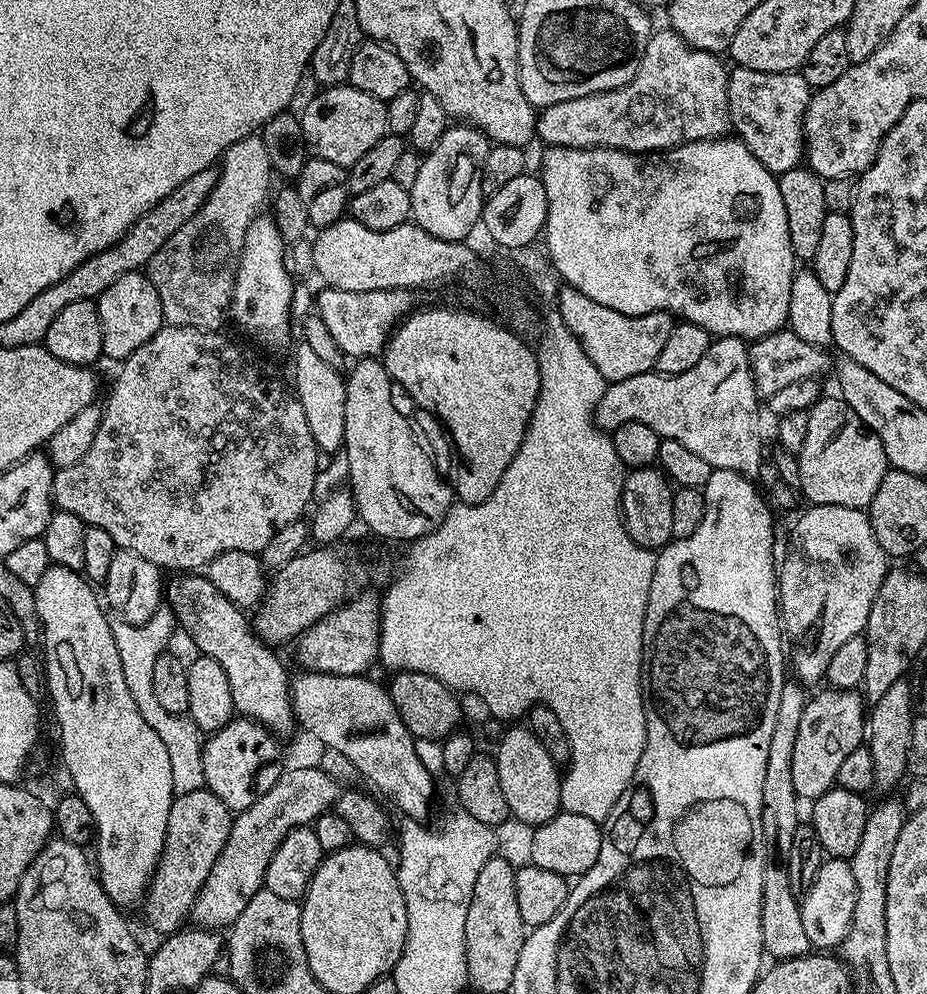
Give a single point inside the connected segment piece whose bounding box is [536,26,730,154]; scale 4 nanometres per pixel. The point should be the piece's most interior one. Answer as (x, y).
(679, 94)

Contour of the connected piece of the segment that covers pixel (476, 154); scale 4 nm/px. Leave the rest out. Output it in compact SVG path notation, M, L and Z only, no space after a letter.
M463 122L453 123L438 138L438 142L429 152L423 153L418 166L418 178L414 178L414 186L410 189L412 193L411 219L426 234L434 234L434 238L443 240L467 241L472 227L479 225L482 220L482 209L486 197L482 194L480 185L480 168L486 162L486 154L490 147L490 141L483 132L472 127L471 124Z

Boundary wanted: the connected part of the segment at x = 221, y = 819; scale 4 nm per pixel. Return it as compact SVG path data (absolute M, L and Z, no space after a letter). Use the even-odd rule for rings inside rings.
M208 788L190 790L190 794L173 799L166 826L168 837L142 901L144 920L154 931L171 934L191 917L194 902L206 878L210 878L210 870L214 870L222 846L226 846L226 838L230 838L233 819L232 809Z

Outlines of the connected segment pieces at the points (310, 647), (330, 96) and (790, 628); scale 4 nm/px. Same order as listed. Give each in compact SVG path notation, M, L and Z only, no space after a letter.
M360 594L326 614L299 637L300 660L310 672L325 672L339 676L358 676L367 673L380 655L380 600Z
M345 82L320 90L298 117L307 147L315 155L326 158L326 162L338 162L338 166L349 169L366 150L370 150L370 146L378 146L381 138L389 135L387 109L385 101Z
M813 504L805 509L792 528L792 545L778 564L778 607L783 635L800 640L796 653L790 656L791 667L792 664L796 667L795 679L801 685L809 686L823 681L828 675L830 658L834 658L834 653L845 642L850 642L850 638L861 635L867 629L870 606L874 606L878 586L882 586L890 570L890 557L884 553L882 546L878 546L878 538L874 538L865 509L829 504Z

